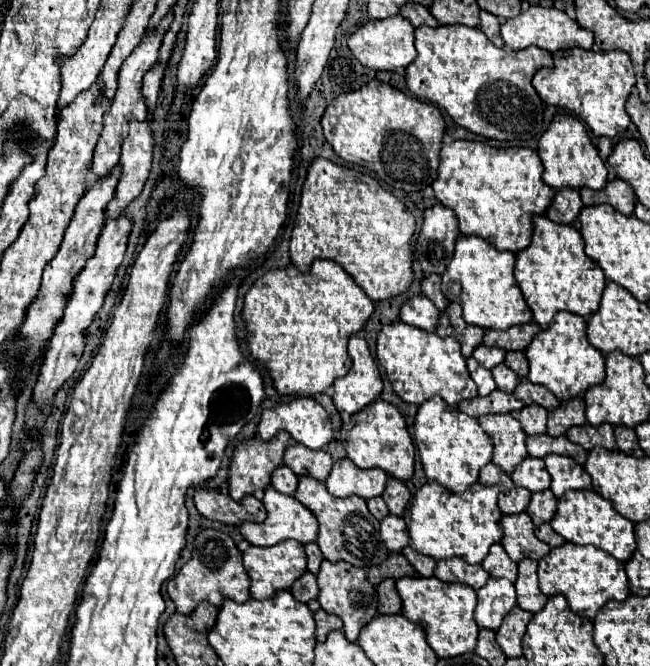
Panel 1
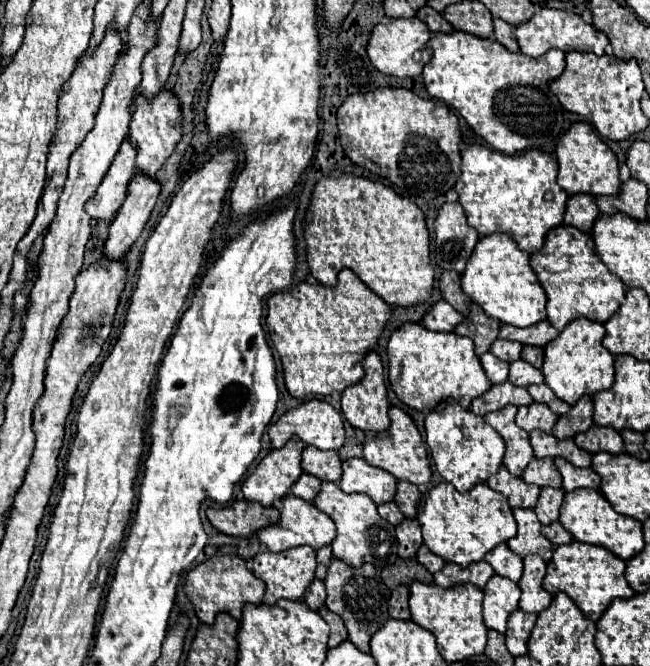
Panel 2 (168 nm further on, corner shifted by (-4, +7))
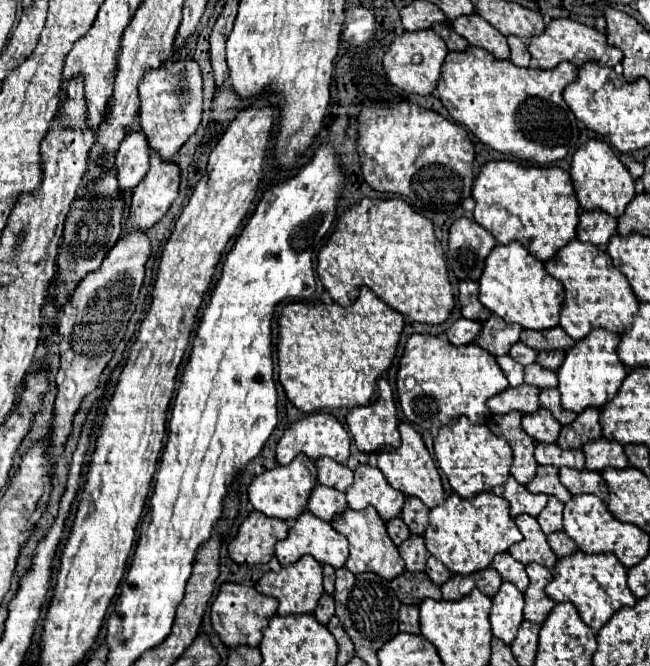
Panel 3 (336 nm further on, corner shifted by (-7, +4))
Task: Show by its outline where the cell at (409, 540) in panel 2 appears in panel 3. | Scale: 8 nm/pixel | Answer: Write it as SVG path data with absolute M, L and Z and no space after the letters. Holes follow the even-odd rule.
M409 536L409 540L399 546L399 554L405 560L407 570L425 572L425 562L429 558L429 552L425 548L423 536Z

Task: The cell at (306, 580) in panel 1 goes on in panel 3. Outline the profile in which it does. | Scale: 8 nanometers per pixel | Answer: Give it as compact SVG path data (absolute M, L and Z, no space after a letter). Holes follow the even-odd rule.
M323 594L321 600L319 600L319 604L317 604L317 608L315 608L315 618L323 626L327 626L329 620L333 618L333 614L335 614L335 602L333 602L333 598L329 594Z

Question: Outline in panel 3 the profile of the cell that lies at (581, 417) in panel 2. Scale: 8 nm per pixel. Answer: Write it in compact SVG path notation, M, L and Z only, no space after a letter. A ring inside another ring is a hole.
M587 408L581 412L573 424L563 426L557 444L565 450L571 448L581 448L589 440L601 438L601 424L599 424L599 410L597 408Z

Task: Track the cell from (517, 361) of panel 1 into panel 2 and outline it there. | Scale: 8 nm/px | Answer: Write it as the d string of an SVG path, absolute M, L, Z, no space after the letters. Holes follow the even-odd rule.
M524 347L520 359L528 361L532 367L540 369L542 367L542 361L544 361L544 349L542 347Z

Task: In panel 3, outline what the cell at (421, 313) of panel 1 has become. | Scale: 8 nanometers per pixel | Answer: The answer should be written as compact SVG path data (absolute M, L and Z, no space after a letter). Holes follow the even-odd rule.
M459 318L449 330L447 330L447 338L451 344L461 346L461 344L471 344L477 334L481 332L481 324L467 320L467 318Z

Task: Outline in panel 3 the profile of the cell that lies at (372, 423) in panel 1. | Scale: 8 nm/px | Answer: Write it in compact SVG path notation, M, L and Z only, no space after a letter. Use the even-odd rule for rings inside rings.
M401 424L399 432L401 432L401 446L395 448L395 450L379 454L379 458L377 458L379 470L385 474L387 482L395 490L403 492L405 496L419 498L421 502L425 502L427 508L441 506L441 502L445 502L445 492L443 492L443 486L441 486L441 476L437 472L437 466L435 466L431 454L427 452L421 436L409 424Z

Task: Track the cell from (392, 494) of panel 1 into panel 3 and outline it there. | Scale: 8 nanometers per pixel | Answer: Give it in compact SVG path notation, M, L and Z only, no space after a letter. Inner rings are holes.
M407 498L403 512L401 512L401 518L409 526L411 534L423 536L427 524L429 524L429 508L417 498Z

